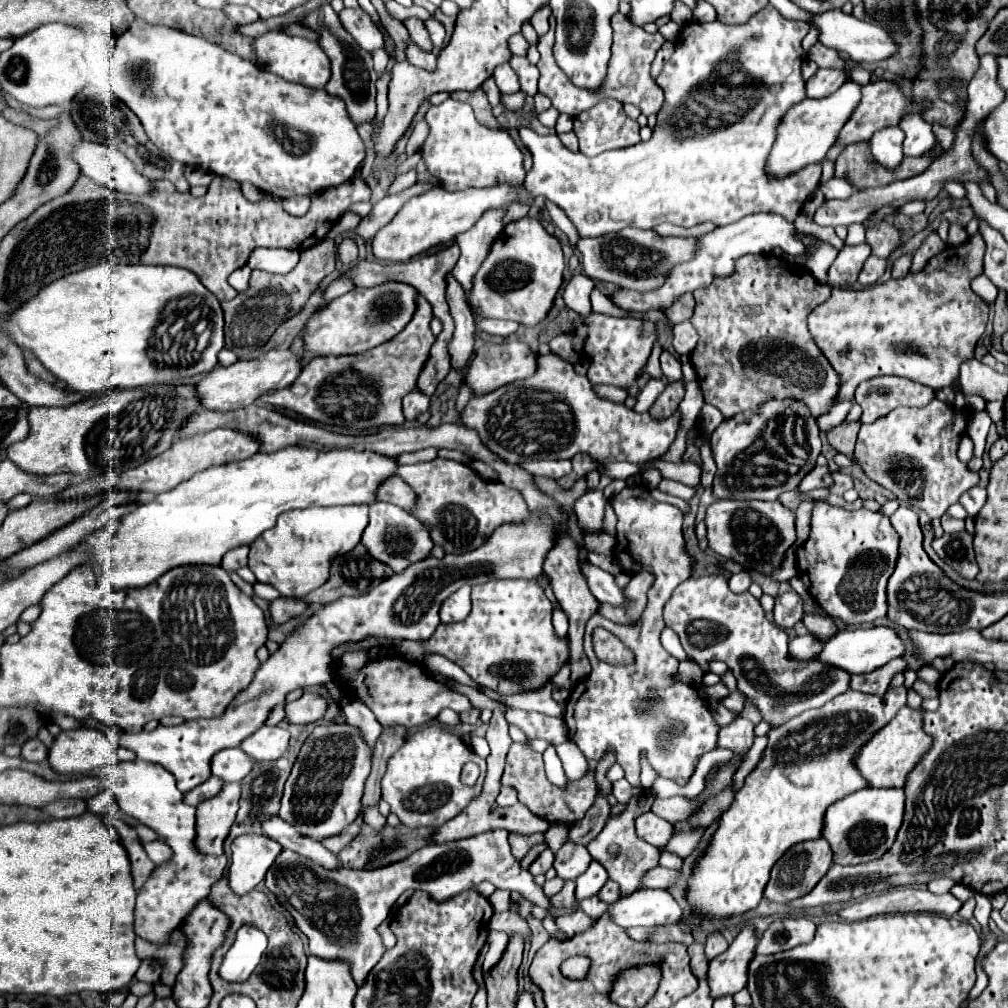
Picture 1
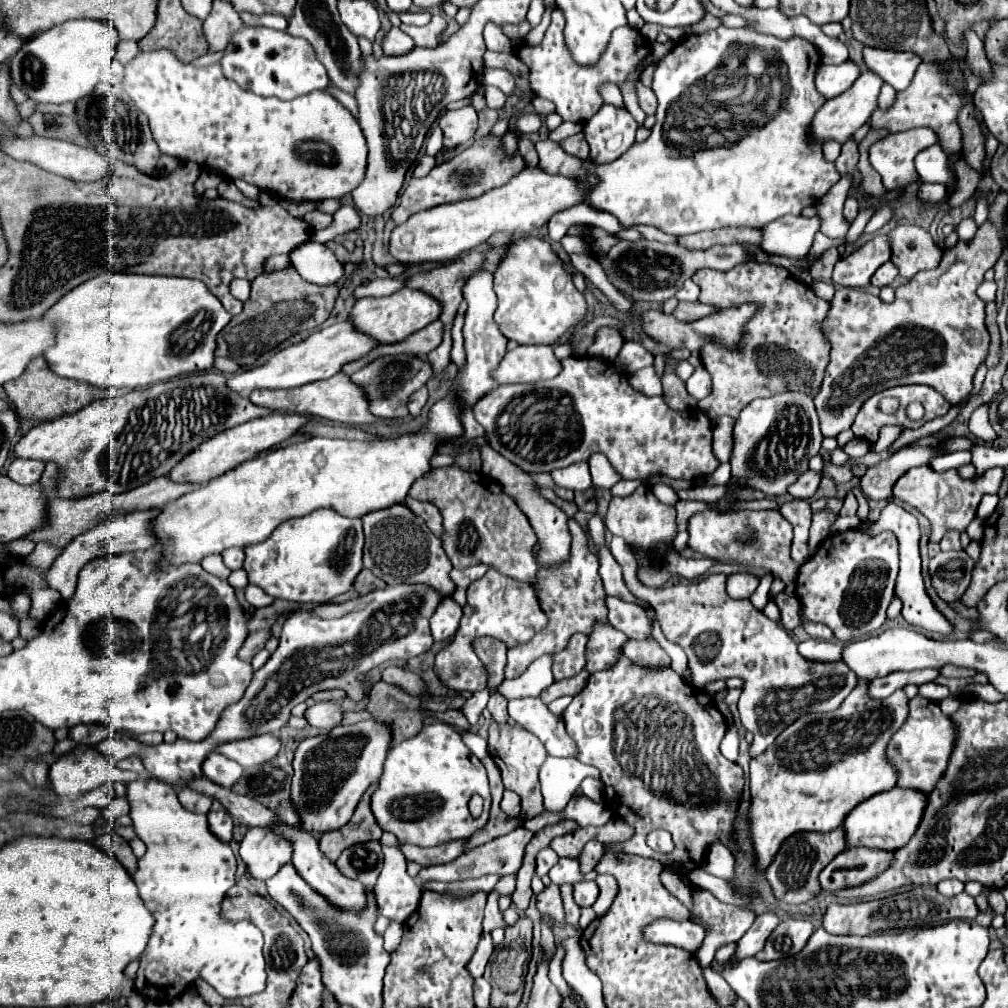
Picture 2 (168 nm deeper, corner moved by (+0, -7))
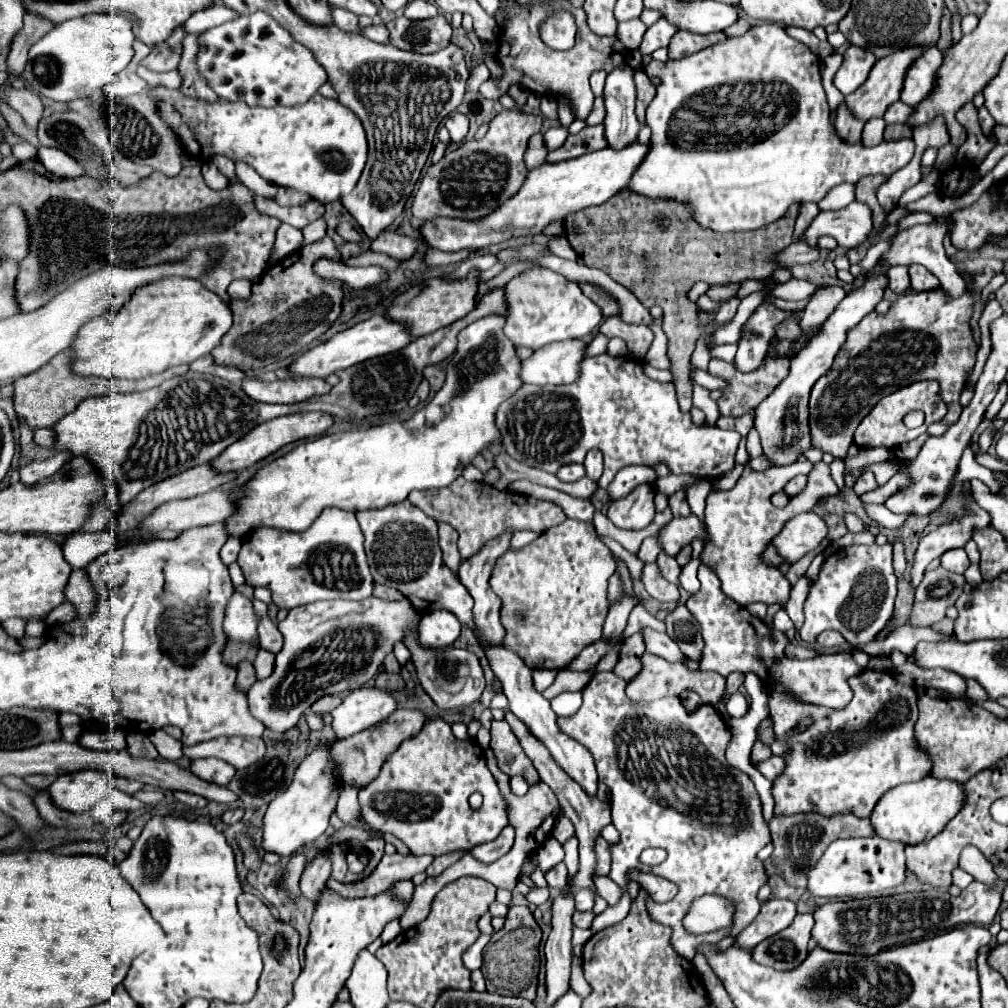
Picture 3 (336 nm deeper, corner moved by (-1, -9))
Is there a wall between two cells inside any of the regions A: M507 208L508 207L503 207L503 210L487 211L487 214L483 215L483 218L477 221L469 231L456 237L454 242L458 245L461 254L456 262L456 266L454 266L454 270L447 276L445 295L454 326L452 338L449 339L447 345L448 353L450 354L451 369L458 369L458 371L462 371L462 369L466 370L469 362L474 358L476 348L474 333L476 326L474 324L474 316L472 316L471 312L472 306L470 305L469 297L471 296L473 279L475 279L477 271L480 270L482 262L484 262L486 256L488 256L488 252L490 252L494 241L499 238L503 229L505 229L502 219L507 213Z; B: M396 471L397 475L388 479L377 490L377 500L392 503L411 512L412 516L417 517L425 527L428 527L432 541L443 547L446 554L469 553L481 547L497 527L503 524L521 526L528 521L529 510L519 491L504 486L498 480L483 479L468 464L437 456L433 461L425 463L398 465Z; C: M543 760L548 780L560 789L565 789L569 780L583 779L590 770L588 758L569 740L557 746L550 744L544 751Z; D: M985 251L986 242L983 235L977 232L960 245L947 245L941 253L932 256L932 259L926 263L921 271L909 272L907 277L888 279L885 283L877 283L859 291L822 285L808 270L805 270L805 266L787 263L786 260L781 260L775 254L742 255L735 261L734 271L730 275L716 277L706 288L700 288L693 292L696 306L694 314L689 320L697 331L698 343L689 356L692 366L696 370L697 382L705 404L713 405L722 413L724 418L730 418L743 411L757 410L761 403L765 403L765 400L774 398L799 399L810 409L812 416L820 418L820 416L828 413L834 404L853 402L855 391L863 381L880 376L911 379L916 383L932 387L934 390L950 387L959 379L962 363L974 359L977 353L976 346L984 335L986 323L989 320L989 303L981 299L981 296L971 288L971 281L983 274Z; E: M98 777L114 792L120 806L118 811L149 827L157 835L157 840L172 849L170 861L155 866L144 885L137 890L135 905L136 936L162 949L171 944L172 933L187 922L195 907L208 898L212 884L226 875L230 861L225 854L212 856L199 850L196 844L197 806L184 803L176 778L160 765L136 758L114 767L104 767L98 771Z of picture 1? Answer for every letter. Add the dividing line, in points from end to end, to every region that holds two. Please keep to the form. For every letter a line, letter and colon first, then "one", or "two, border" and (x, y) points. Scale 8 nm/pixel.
A: two, border (451, 274), (463, 290), (464, 298), (468, 302)
B: two, border (397, 475), (417, 496), (417, 505), (411, 512)
C: two, border (555, 746), (555, 753), (561, 763), (564, 774), (569, 779)
D: two, border (831, 287), (828, 298), (807, 315), (806, 325), (815, 344), (839, 377), (834, 403)
E: one

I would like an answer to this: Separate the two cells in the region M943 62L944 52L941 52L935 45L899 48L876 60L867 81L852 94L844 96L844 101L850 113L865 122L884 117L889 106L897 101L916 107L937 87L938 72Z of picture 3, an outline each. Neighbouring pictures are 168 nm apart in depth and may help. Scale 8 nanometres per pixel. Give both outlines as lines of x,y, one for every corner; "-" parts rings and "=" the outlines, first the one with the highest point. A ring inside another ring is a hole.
925,45
899,48
899,50
895,50
889,55
876,60
873,69
871,69
867,77
867,81
861,84
852,94
844,96
844,101
850,113
853,113
857,119
865,122
867,122
867,120
884,117
889,106
900,101
906,72
909,71
909,67
915,63
915,60
921,57
925,49
=
926,47
920,58
906,72
900,101
916,107
937,87
938,72
944,62
944,52
937,47

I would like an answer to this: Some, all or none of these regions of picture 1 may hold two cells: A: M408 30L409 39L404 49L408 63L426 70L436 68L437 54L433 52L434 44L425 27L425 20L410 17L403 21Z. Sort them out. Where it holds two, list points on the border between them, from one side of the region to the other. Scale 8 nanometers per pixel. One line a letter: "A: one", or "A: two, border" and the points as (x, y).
A: two, border (409, 38), (420, 47), (432, 51)

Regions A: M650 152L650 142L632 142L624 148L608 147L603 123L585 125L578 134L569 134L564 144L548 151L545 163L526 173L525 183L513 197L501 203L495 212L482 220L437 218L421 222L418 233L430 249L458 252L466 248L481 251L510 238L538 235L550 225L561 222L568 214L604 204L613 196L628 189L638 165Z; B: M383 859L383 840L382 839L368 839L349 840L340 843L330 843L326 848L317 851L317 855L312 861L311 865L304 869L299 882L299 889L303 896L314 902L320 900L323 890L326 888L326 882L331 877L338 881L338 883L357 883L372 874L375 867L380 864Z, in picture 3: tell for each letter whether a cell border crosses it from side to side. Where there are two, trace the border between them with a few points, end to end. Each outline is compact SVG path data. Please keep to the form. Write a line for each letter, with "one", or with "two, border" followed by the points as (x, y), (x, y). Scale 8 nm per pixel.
A: two, border (607, 147), (601, 147), (570, 159), (545, 163)
B: two, border (316, 857), (323, 856), (328, 861), (331, 867), (330, 876)

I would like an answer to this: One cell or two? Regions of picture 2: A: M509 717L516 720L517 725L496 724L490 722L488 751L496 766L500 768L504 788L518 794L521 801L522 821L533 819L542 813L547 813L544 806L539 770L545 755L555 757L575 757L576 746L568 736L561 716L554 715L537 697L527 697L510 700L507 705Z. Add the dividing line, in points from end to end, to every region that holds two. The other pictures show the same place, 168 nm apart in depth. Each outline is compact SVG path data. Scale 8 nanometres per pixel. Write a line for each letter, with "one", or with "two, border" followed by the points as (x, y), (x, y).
A: two, border (517, 725), (521, 725), (532, 733), (542, 744), (547, 754)

